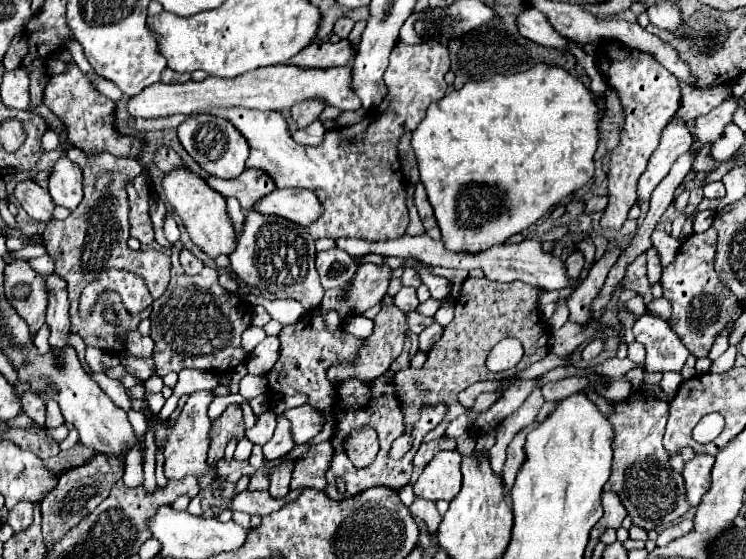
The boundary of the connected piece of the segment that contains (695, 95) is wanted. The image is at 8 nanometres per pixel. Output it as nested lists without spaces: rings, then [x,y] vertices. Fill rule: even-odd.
[[[682,83],[682,93],[684,93],[684,101],[682,101],[680,113],[676,113],[676,117],[696,119],[700,115],[710,113],[714,107],[718,107],[728,97],[730,89],[724,85],[716,85],[716,87],[708,87],[708,89],[692,89]]]

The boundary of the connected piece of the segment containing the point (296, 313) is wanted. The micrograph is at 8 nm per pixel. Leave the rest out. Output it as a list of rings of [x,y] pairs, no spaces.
[[[262,299],[260,303],[266,307],[270,317],[280,321],[282,325],[294,325],[304,315],[304,307],[296,299]]]

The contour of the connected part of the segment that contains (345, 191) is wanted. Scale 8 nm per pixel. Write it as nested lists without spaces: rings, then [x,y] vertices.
[[[424,41],[418,45],[404,45],[396,43],[390,55],[390,65],[384,73],[384,81],[388,87],[388,93],[384,101],[376,107],[370,109],[368,115],[352,125],[352,127],[340,127],[340,129],[330,129],[326,131],[326,137],[322,145],[318,147],[306,147],[298,145],[290,129],[286,125],[286,117],[280,111],[254,111],[254,109],[244,109],[244,107],[232,107],[232,109],[222,109],[222,107],[212,107],[206,111],[196,111],[196,113],[208,113],[216,117],[224,117],[230,121],[248,141],[250,145],[250,157],[246,159],[246,169],[262,169],[268,177],[272,177],[274,185],[278,189],[310,189],[316,193],[320,199],[324,213],[310,225],[310,235],[314,239],[318,237],[356,237],[356,239],[366,239],[366,241],[386,241],[392,237],[402,237],[406,233],[408,225],[408,211],[406,211],[406,187],[404,187],[404,177],[400,171],[400,161],[398,161],[398,139],[406,131],[414,131],[424,117],[426,109],[430,103],[436,103],[444,97],[448,84],[444,81],[444,75],[450,69],[450,57],[448,49],[438,43],[438,41]]]

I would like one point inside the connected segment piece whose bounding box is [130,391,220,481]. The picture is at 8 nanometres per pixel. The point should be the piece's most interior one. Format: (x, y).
(185, 443)

